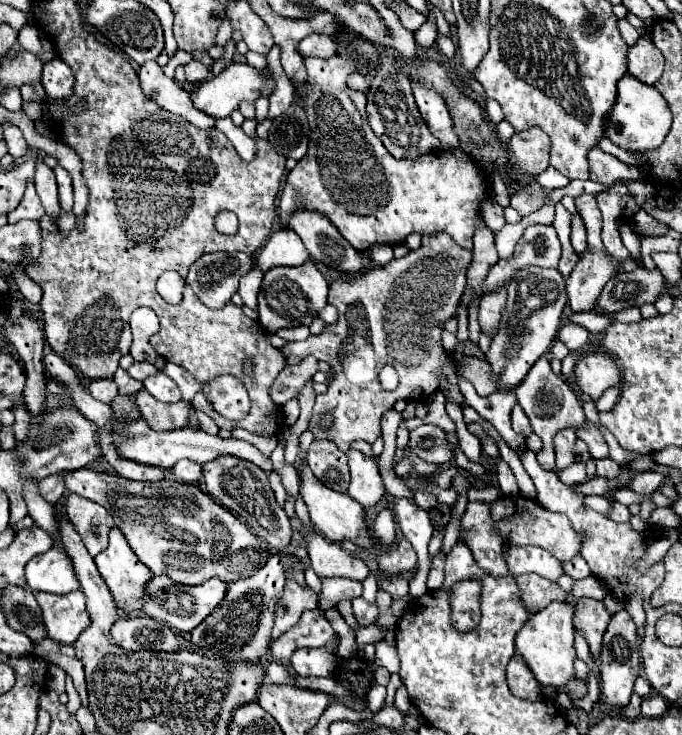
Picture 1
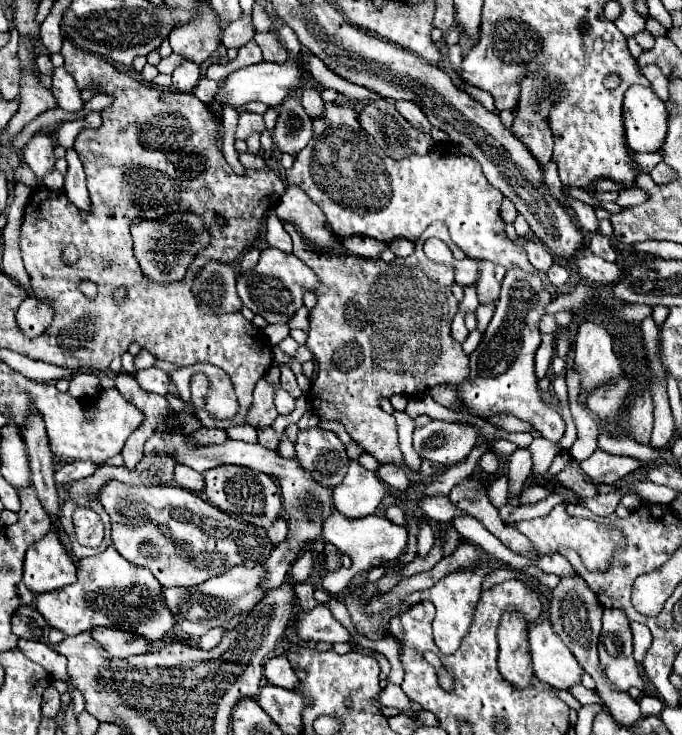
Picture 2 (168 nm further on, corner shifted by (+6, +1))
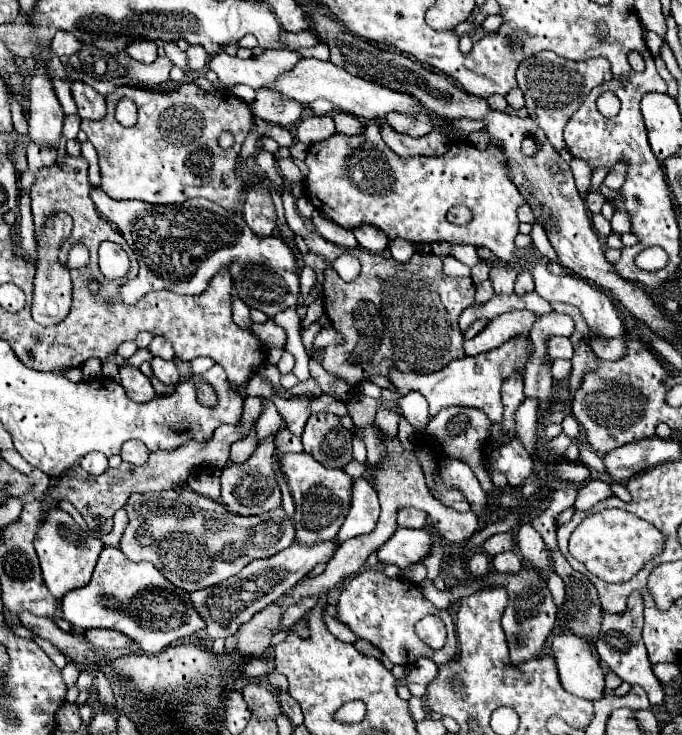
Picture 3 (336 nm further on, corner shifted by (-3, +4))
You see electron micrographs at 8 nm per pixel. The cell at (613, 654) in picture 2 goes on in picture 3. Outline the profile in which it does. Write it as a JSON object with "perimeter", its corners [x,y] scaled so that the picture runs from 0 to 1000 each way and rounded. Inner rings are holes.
{"perimeter":[[[931,804],[922,812],[922,823],[916,834],[887,834],[884,848],[881,848],[881,867],[875,872],[875,888],[878,894],[893,905],[893,910],[908,918],[913,927],[922,932],[940,932],[949,946],[955,959],[972,959],[972,937],[966,924],[955,913],[955,902],[949,897],[949,883],[940,872],[940,853],[943,853],[943,815]]]}

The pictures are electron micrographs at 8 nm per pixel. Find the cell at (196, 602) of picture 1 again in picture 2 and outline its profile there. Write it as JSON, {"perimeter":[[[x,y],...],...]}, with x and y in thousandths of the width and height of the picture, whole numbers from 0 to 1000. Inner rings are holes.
{"perimeter":[[[381,767],[370,773],[343,770],[331,781],[314,784],[287,800],[240,800],[240,814],[246,827],[252,827],[252,835],[258,838],[261,852],[279,865],[296,865],[308,854],[331,852],[343,838],[372,827],[390,811],[390,805],[381,800],[387,784],[390,776]]]}

